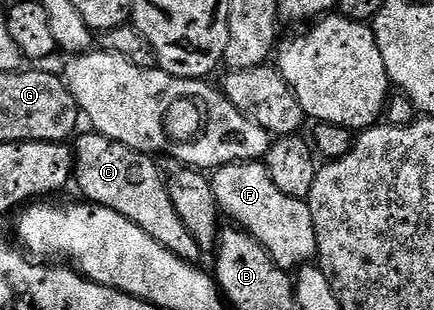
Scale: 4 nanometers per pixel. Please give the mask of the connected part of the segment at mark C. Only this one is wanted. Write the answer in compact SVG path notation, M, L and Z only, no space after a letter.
M94 133L86 134L80 134L73 143L75 152L73 183L74 186L79 186L79 191L83 194L80 196L97 207L121 213L121 217L145 229L145 233L149 233L153 241L169 249L169 253L188 261L198 260L197 257L200 258L201 255L199 246L197 241L193 241L193 237L189 237L189 229L185 229L181 217L177 217L177 209L173 209L173 201L169 201L160 164L154 163L156 160L152 156L129 149L109 137Z

